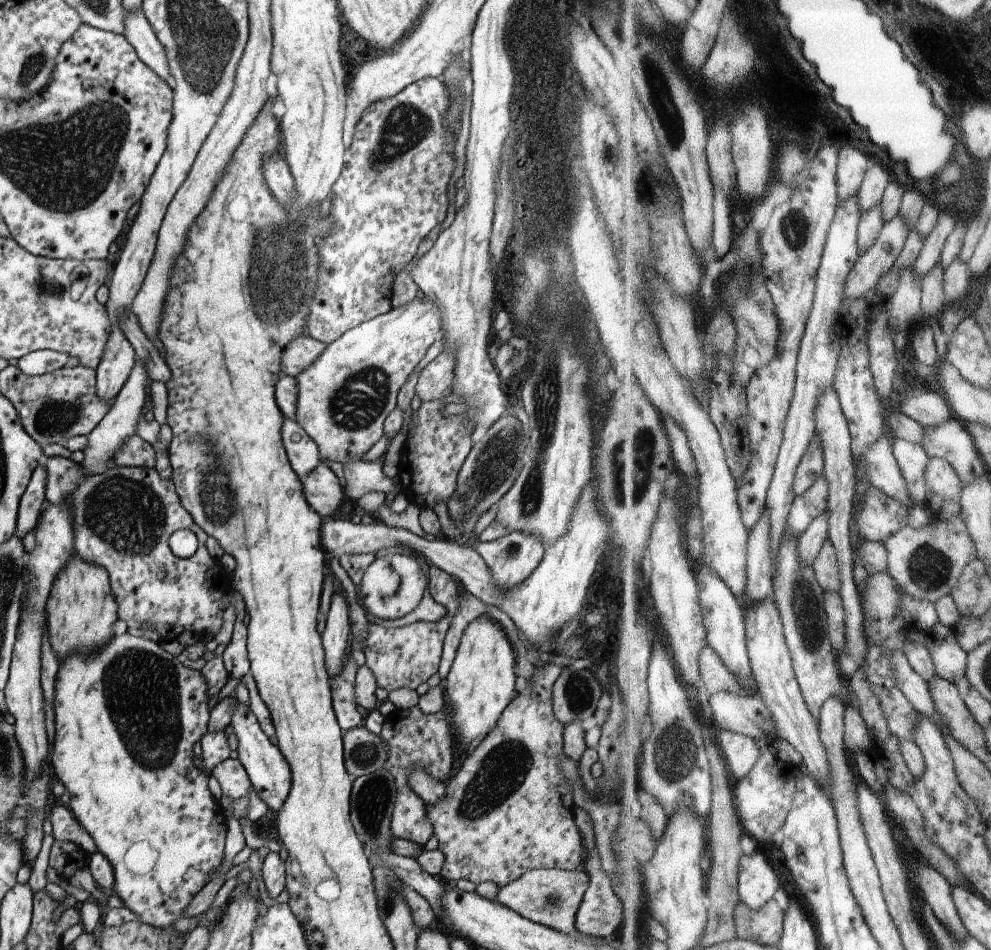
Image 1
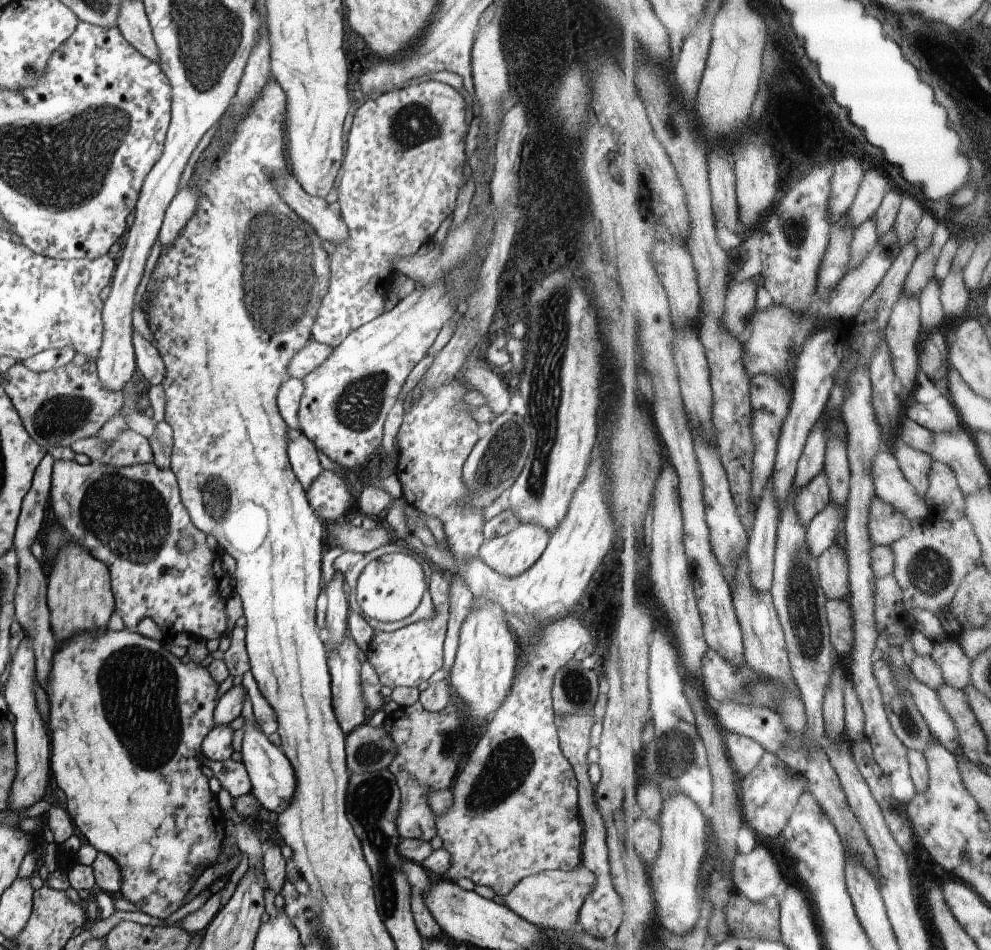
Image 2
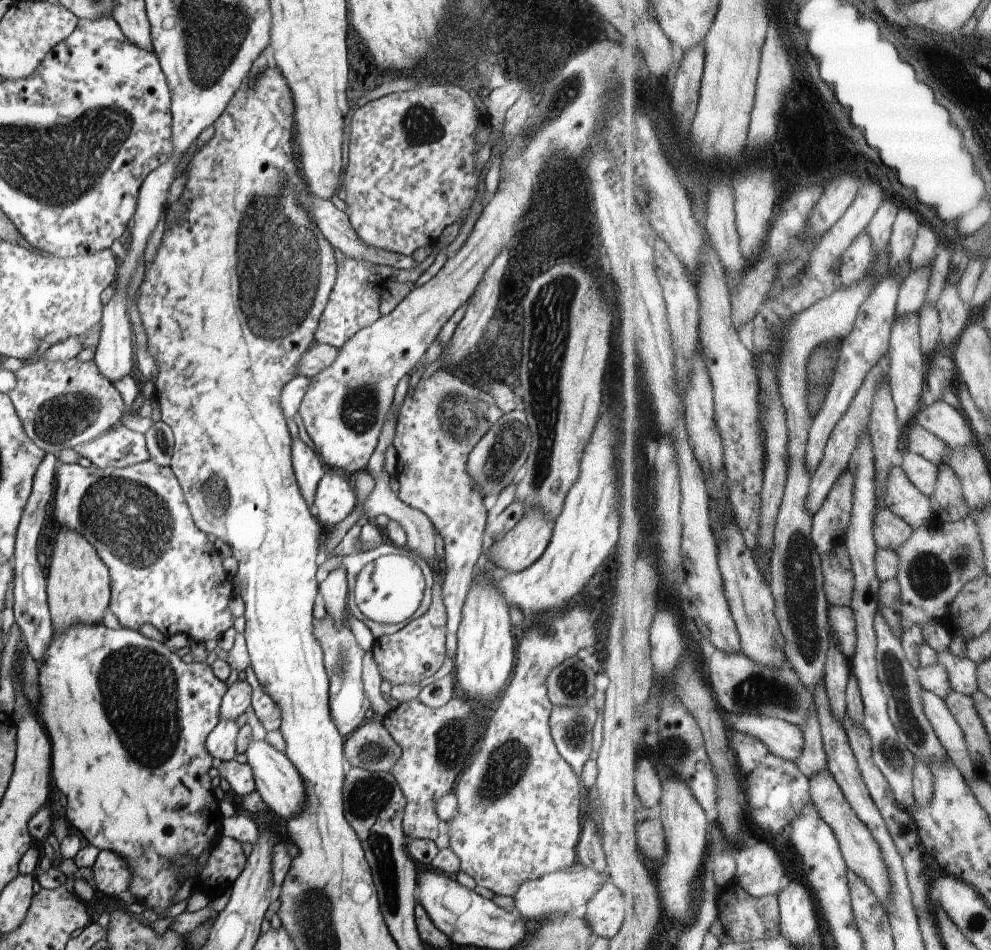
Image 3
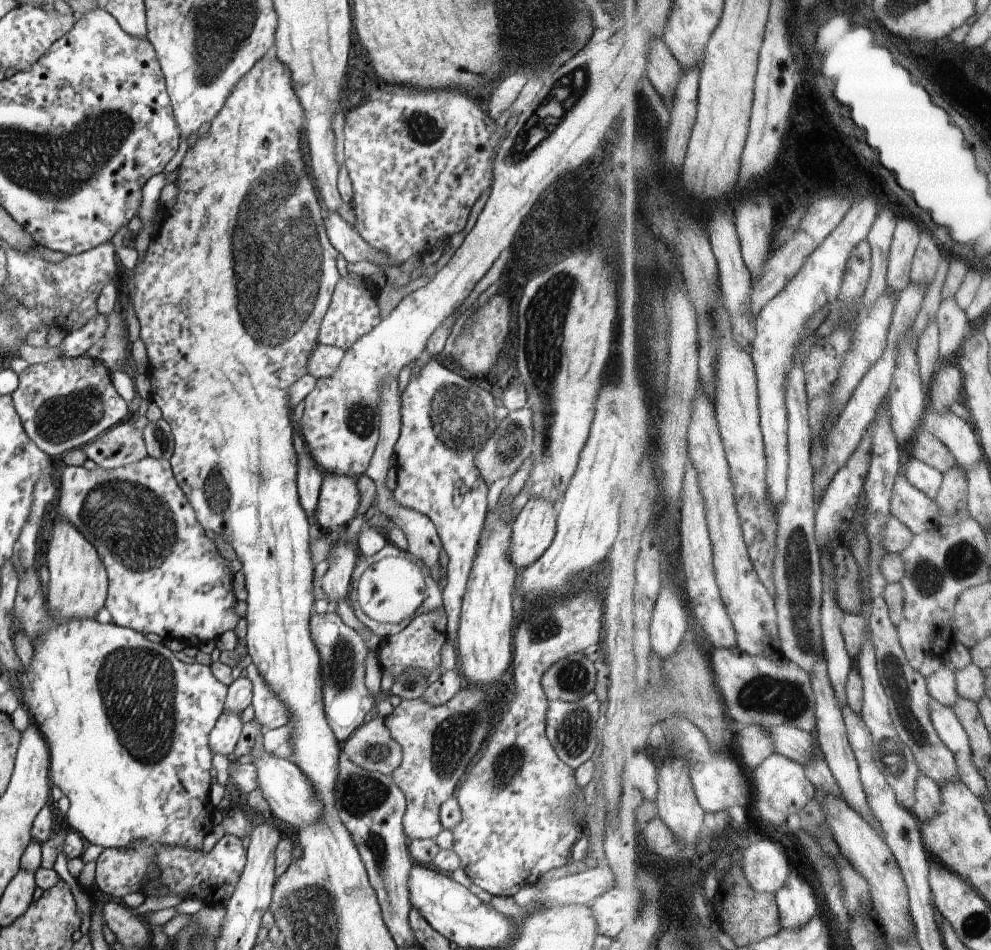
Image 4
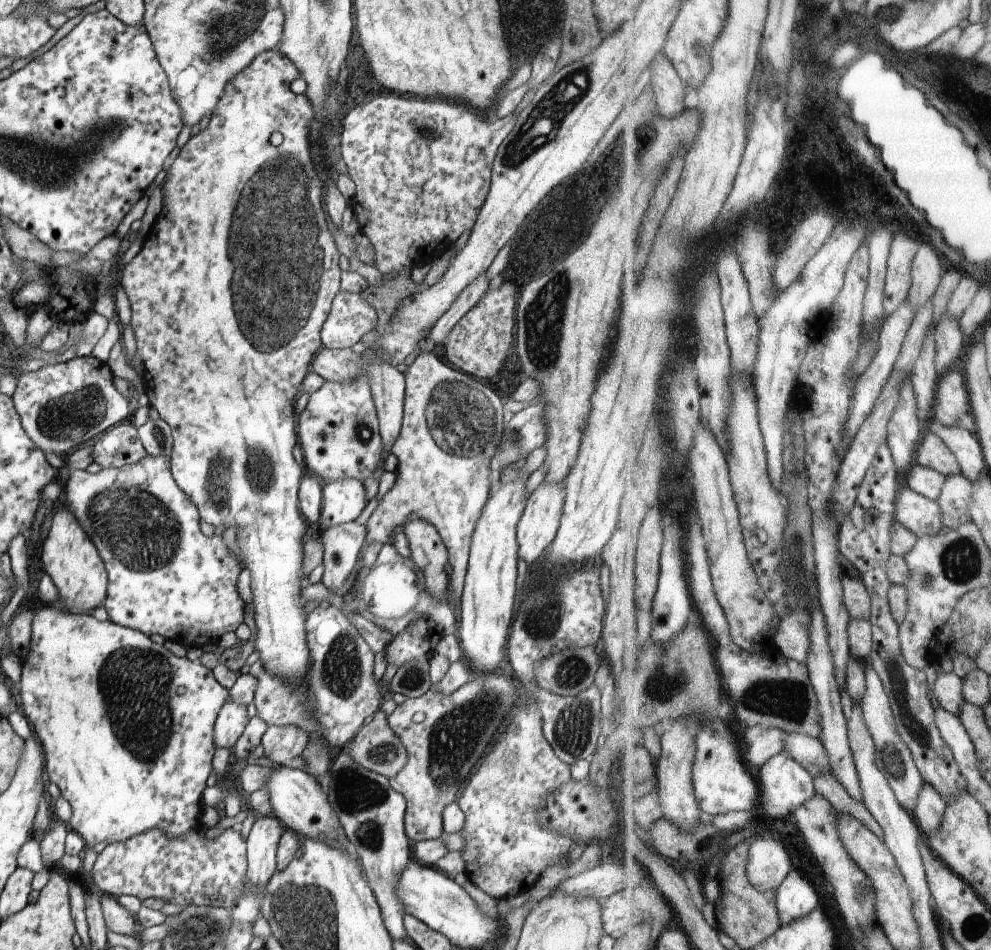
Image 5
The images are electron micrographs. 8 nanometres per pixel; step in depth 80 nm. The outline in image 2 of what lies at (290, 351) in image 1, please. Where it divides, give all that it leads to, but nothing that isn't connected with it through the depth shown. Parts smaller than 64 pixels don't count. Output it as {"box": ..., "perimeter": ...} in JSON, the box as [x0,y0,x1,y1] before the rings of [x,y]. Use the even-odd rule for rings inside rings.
{"box":[290,338,333,379],"perimeter":[[[314,338],[308,339],[306,346],[301,348],[290,361],[290,376],[303,379],[315,368],[318,368],[333,353],[333,347],[322,344]]]}

